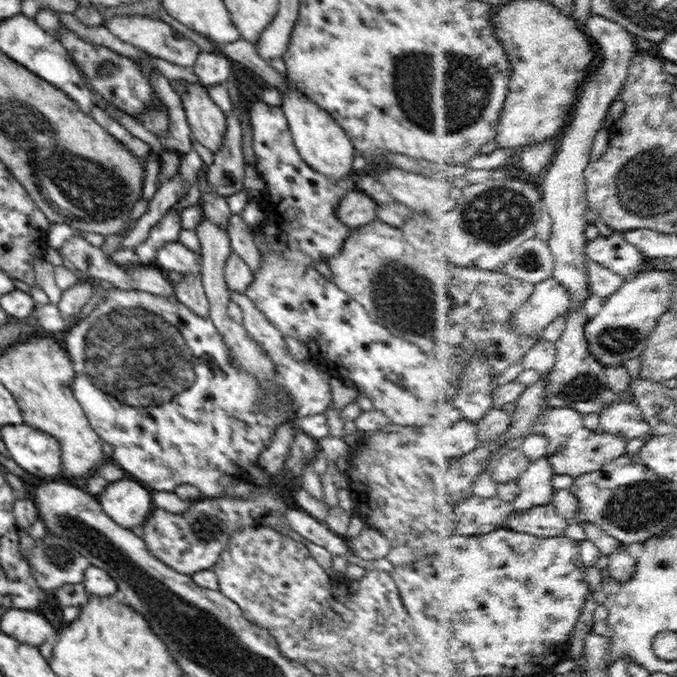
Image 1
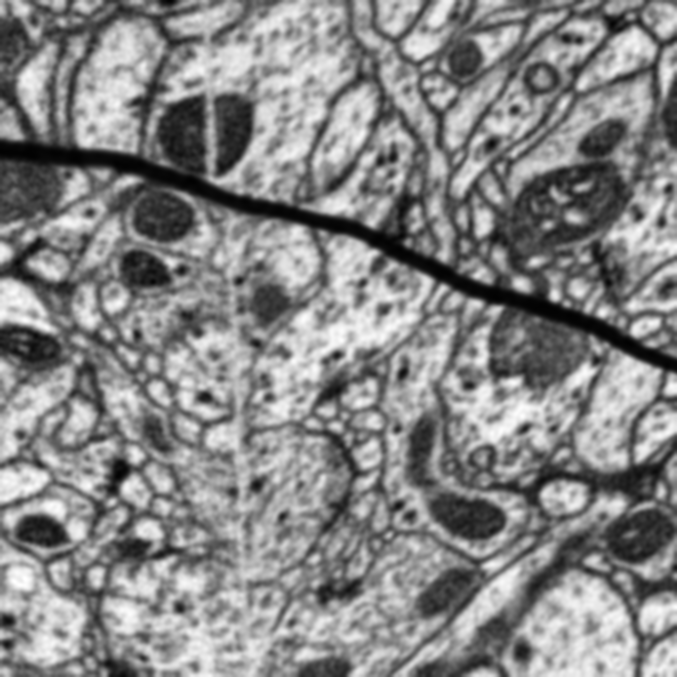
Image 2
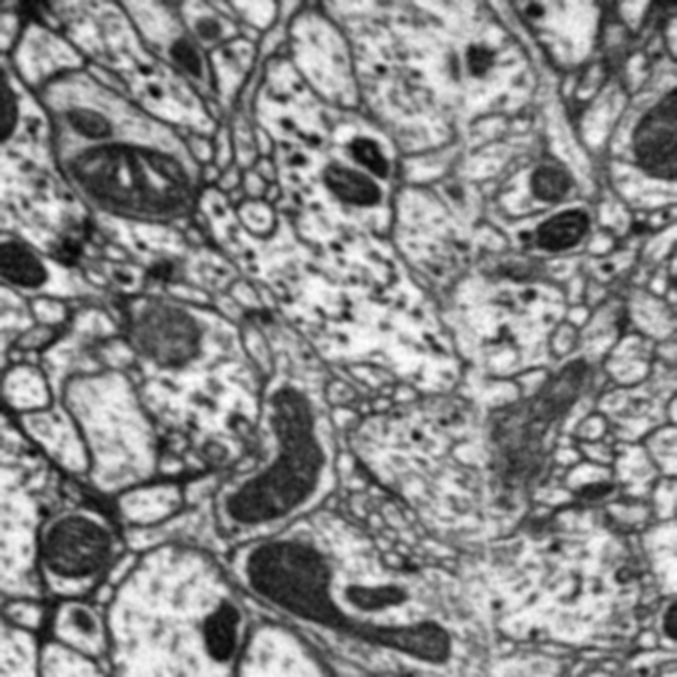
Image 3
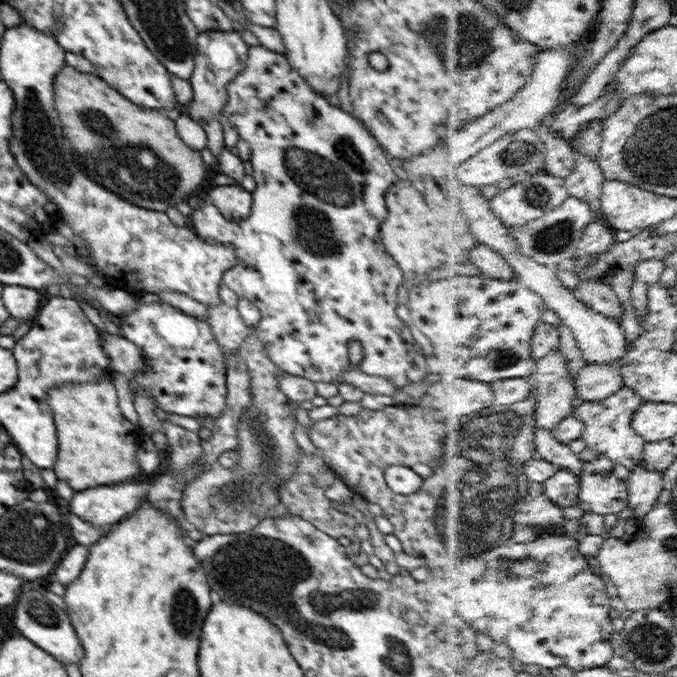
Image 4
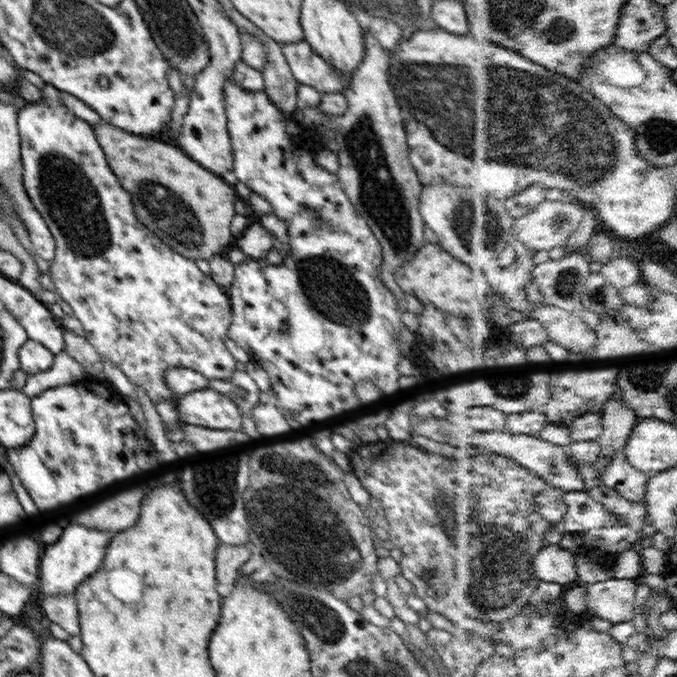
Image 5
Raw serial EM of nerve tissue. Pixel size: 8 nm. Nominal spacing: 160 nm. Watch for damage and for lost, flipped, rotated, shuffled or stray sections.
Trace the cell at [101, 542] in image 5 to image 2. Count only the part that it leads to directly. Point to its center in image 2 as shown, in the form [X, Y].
[560, 496]

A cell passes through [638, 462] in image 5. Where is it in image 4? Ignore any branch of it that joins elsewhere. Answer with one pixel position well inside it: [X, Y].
[657, 421]

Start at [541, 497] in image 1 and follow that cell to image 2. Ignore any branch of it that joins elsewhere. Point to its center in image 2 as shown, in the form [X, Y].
[132, 491]

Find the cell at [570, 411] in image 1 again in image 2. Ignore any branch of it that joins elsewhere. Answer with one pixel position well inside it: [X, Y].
[93, 469]

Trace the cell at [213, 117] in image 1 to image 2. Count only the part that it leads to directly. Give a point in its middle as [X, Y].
[474, 100]

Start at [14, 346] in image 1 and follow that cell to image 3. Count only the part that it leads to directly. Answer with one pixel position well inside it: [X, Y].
[124, 448]

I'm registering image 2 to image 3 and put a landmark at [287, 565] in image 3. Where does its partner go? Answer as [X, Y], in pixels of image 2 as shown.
[446, 583]

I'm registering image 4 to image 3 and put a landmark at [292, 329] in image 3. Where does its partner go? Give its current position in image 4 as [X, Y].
[267, 327]

